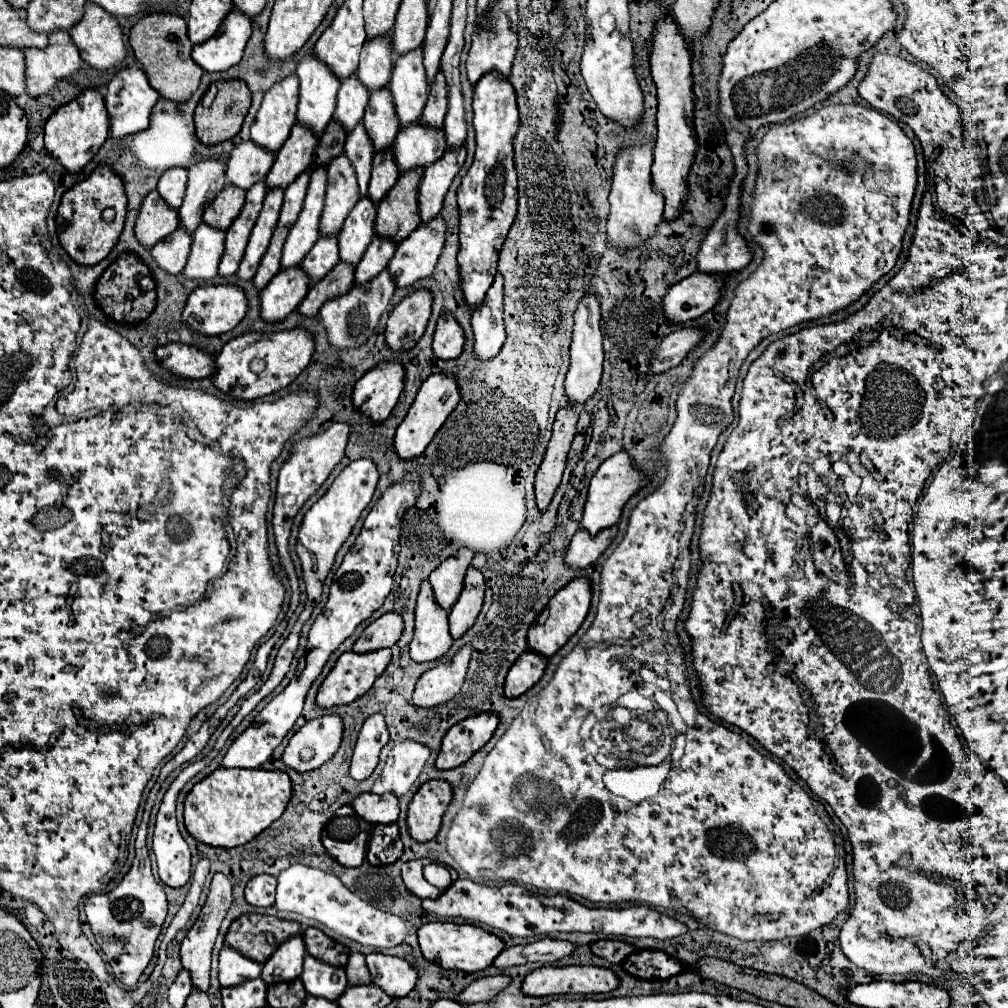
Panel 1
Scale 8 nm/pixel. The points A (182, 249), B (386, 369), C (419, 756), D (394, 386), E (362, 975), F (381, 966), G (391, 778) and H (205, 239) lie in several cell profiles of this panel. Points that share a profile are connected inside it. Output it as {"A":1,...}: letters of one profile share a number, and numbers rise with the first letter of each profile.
{"A":1,"B":2,"C":3,"D":2,"E":4,"F":5,"G":3,"H":6}

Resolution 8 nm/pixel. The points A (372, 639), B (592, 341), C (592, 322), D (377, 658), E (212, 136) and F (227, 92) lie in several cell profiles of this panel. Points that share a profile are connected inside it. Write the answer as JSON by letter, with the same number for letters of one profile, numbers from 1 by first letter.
{"A":1,"B":2,"C":2,"D":3,"E":4,"F":4}

